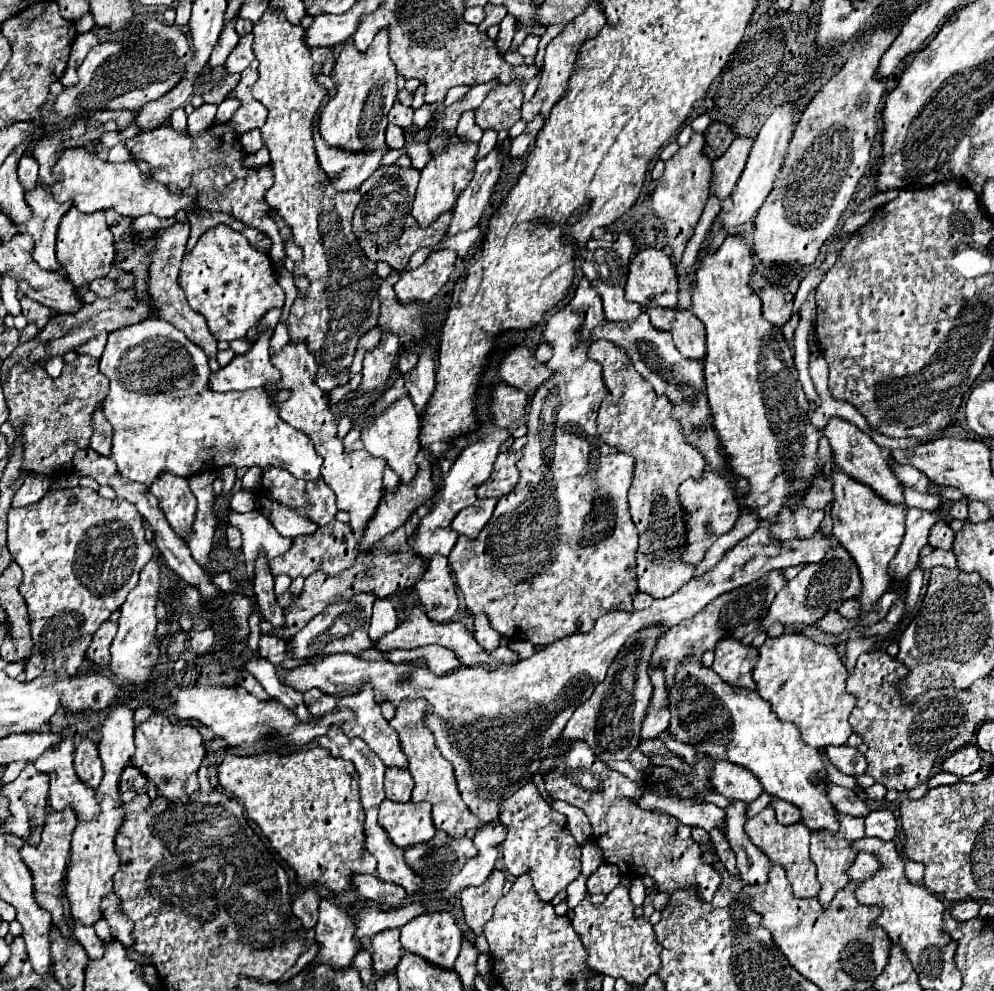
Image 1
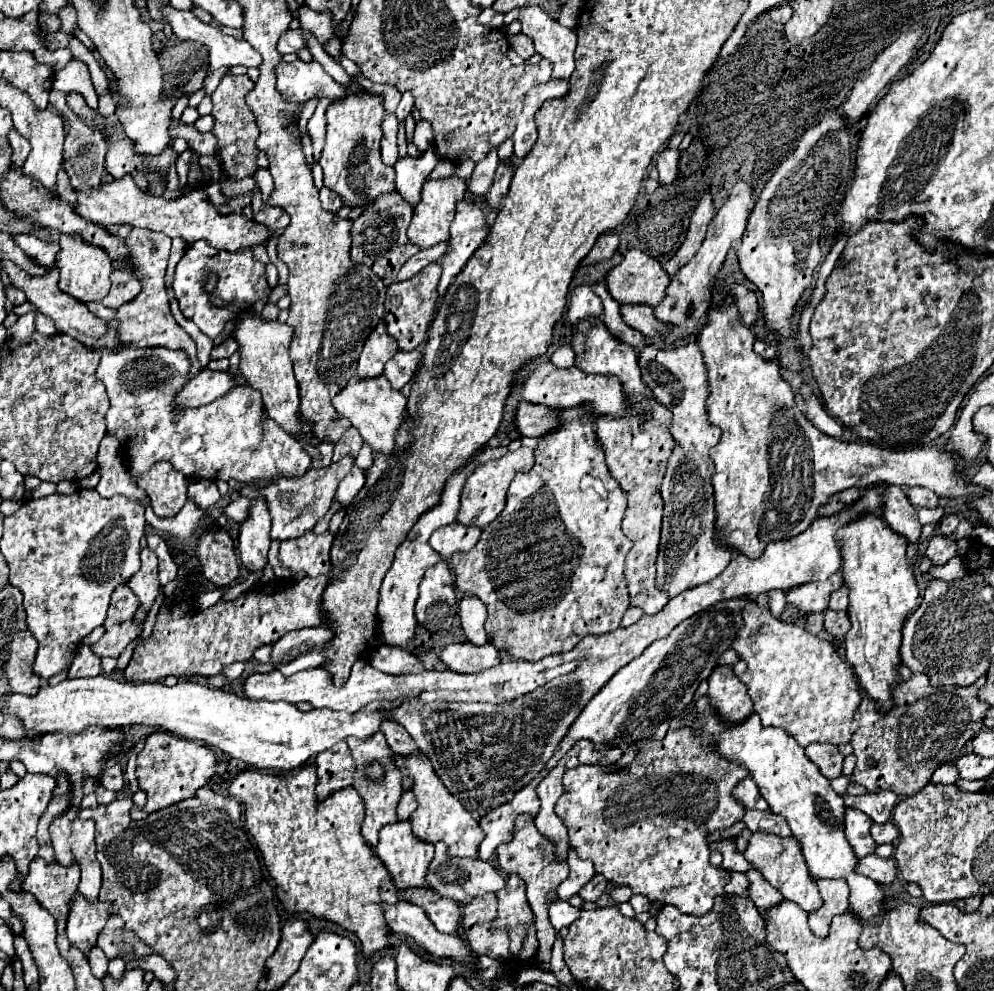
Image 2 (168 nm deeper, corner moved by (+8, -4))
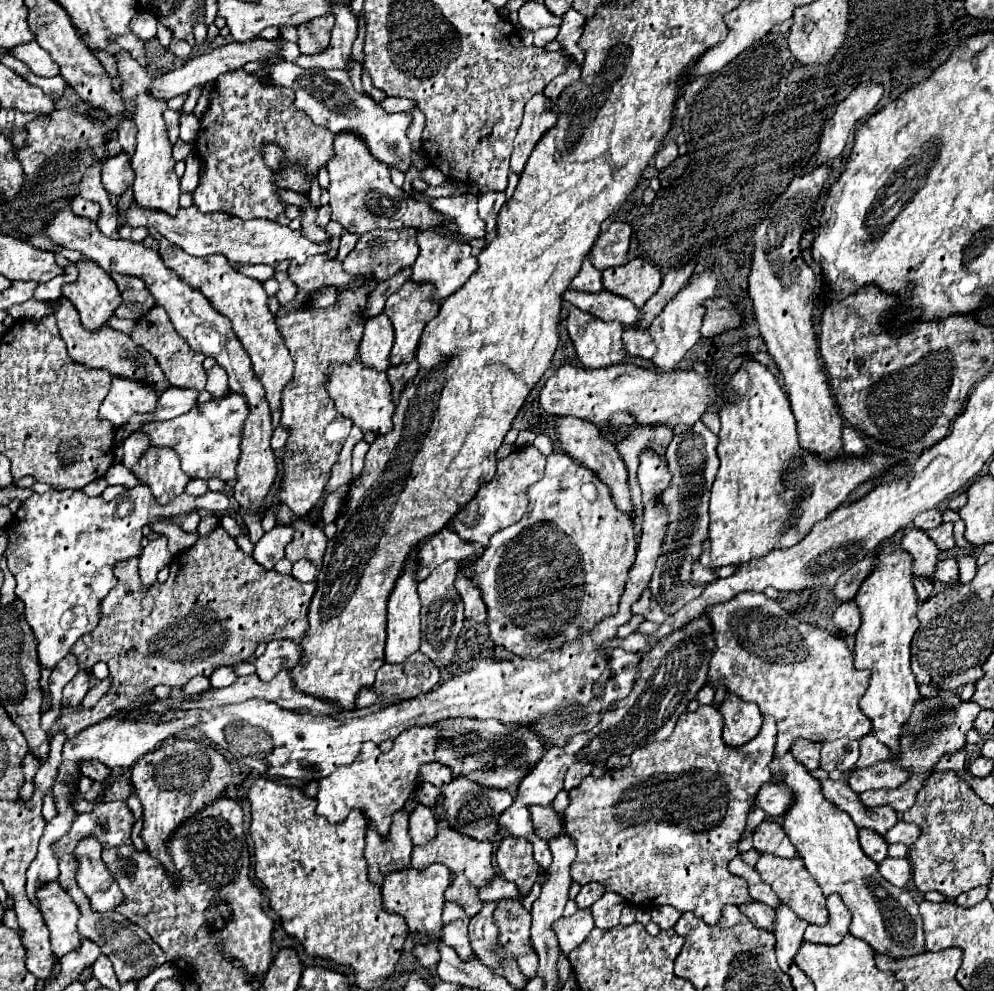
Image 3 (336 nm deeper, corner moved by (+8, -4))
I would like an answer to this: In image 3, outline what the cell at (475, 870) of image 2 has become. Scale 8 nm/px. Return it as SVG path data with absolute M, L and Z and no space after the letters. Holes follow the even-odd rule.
M495 876L487 886L479 888L479 898L483 902L497 902L503 898L517 898L517 896L519 896L517 886L513 882L507 882L501 876Z

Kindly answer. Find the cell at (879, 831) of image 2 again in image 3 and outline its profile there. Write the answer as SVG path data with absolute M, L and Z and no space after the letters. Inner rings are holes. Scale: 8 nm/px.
M897 822L891 830L887 830L883 834L885 842L903 842L907 846L911 846L919 836L919 828L915 824L907 824L907 822Z

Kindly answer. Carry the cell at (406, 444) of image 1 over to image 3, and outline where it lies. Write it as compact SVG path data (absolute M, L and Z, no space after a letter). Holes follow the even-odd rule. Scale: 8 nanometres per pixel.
M359 360L333 366L329 370L327 392L333 398L339 414L343 414L345 418L351 418L353 424L359 426L361 430L369 430L377 436L393 430L391 416L395 412L395 400L393 400L393 386L385 372L371 372L371 368L365 368Z

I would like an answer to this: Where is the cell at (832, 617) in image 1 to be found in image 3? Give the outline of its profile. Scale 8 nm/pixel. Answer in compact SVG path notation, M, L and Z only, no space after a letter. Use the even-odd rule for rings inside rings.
M843 602L835 614L833 614L833 624L843 632L843 634L855 634L859 624L861 624L861 614L857 612L853 602Z

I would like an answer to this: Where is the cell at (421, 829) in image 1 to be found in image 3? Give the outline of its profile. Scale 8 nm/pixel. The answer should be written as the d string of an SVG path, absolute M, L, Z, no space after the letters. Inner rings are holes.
M429 864L421 870L409 866L409 868L401 868L401 870L391 870L385 874L385 882L383 882L383 900L385 906L397 914L401 914L409 926L411 932L423 932L431 936L431 944L427 948L415 944L415 956L419 958L421 966L429 968L431 972L435 972L437 960L439 960L439 952L437 952L437 940L441 940L441 910L443 910L443 894L449 886L449 868L445 868L443 864Z

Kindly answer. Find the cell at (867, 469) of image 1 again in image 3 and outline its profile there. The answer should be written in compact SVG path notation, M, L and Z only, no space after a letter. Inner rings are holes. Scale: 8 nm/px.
M903 528L903 538L899 546L913 556L913 574L933 580L935 564L939 562L939 548L927 536L927 532L919 528Z

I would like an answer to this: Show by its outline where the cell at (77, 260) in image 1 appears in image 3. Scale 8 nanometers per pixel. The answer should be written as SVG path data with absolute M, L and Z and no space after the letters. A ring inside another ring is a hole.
M93 260L75 262L79 276L71 284L63 284L63 294L77 308L85 328L95 330L113 316L113 310L121 304L121 294L113 278L97 266Z

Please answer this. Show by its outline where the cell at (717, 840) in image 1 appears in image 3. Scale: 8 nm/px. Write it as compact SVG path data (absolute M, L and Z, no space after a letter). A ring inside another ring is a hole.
M749 902L747 906L743 904L743 906L739 906L739 910L745 914L745 916L749 916L751 920L753 920L753 924L757 924L757 926L763 926L765 930L773 930L773 908L771 906L767 906L765 902Z

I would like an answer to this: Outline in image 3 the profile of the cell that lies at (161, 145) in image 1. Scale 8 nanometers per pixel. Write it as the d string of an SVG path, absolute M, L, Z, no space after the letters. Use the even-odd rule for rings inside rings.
M119 152L113 158L105 158L101 182L109 194L115 194L115 196L125 194L127 188L133 186L133 180L135 180L135 172L125 152Z

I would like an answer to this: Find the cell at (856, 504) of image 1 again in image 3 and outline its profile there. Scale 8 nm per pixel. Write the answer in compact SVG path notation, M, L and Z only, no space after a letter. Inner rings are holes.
M891 542L883 544L877 552L875 568L863 580L853 600L861 612L861 626L855 634L853 650L855 668L871 670L869 688L859 700L861 710L865 712L865 716L871 718L875 738L897 754L901 724L907 720L913 704L921 700L915 676L909 668L909 644L915 630L919 628L915 618L919 600L913 588L913 558L909 556L909 552Z

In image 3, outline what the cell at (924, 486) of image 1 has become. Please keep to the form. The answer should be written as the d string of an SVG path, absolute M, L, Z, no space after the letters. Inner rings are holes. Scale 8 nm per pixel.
M937 508L925 510L925 512L917 514L913 520L913 526L921 528L921 530L931 530L931 528L937 528L939 524L941 524L941 512Z

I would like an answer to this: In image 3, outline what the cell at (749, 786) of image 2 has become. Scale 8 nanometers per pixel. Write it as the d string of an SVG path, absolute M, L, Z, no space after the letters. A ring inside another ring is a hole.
M767 782L759 788L757 796L755 796L755 804L765 810L765 814L769 818L781 816L781 812L785 810L785 804L789 804L789 792L785 792L785 788L781 788L779 784Z

